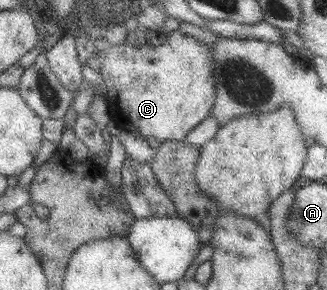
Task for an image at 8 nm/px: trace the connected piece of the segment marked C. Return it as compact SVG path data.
M179 29L167 32L155 47L145 44L135 48L124 41L119 45L99 44L85 65L101 74L105 86L103 98L111 114L110 127L143 136L153 150L163 141L183 141L185 135L209 115L215 101L211 45L193 39L192 35L181 35Z

